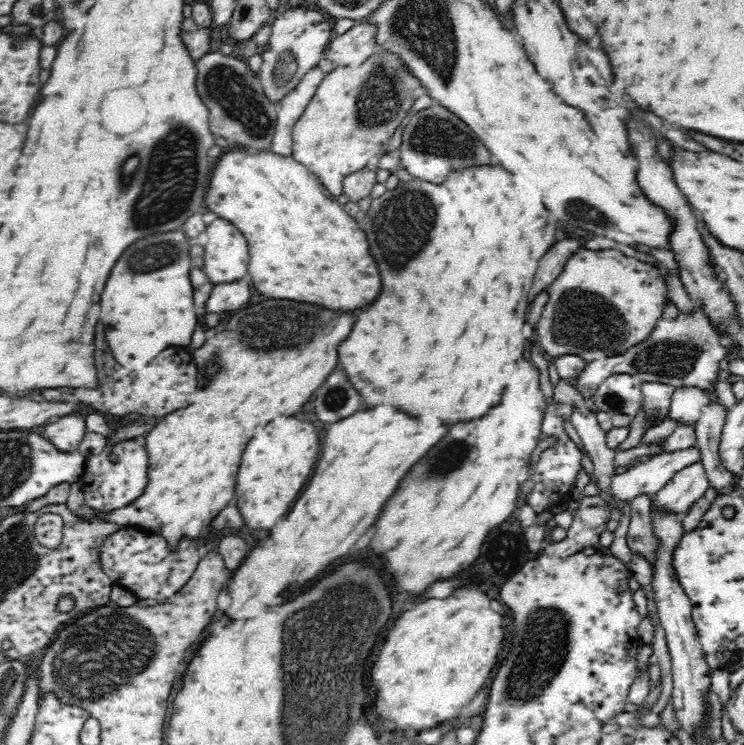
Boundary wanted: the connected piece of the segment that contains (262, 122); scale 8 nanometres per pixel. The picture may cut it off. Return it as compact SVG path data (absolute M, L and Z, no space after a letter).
M209 52L195 62L196 88L203 103L210 110L210 130L230 144L260 146L269 150L276 134L278 106L265 97L258 74L252 72L247 61L220 52Z

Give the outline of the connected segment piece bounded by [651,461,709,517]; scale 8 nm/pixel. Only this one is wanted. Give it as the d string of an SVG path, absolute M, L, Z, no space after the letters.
M700 461L682 468L659 490L651 500L651 510L669 510L684 516L690 506L708 490L709 480Z

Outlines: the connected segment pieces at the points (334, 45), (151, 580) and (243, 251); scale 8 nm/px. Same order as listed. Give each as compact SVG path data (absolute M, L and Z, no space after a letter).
M359 21L342 35L336 35L328 44L317 64L324 72L332 72L340 66L362 64L376 46L376 27Z
M123 526L118 531L106 536L98 553L98 562L116 585L132 593L134 597L164 600L178 592L196 570L200 562L198 542L184 537L180 539L177 549L170 551L164 537L144 533L135 527Z
M216 218L205 228L208 242L204 246L203 271L216 284L236 282L247 275L248 244L231 222Z

